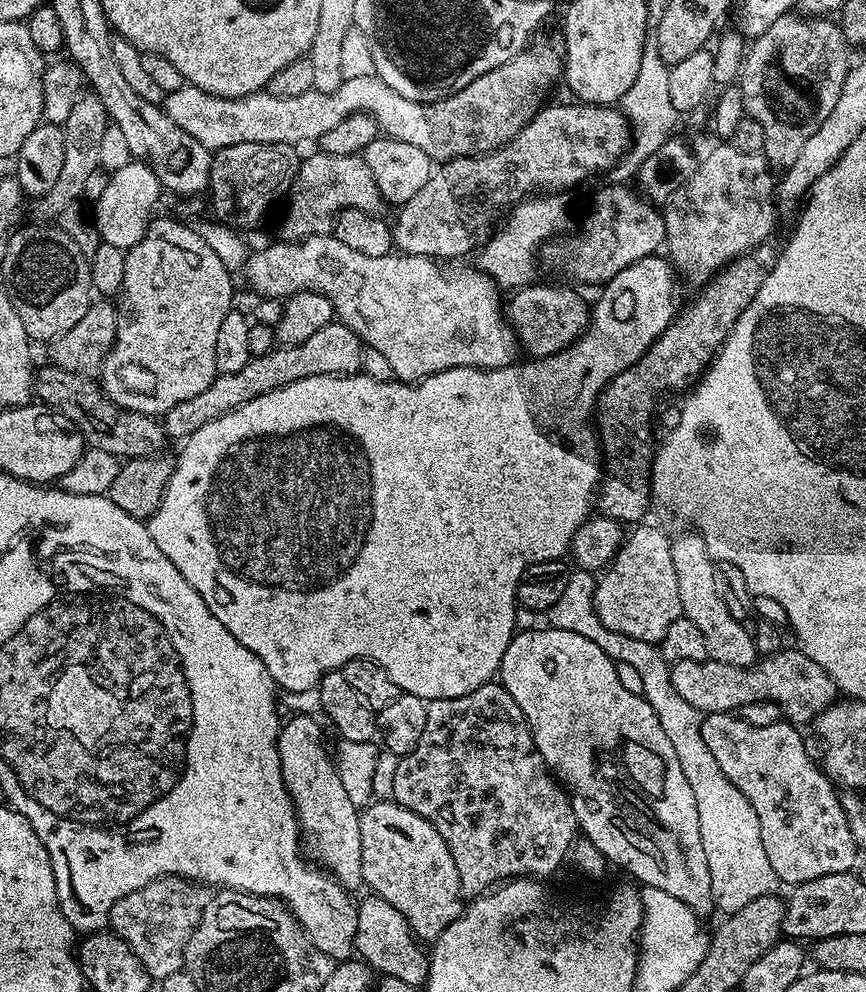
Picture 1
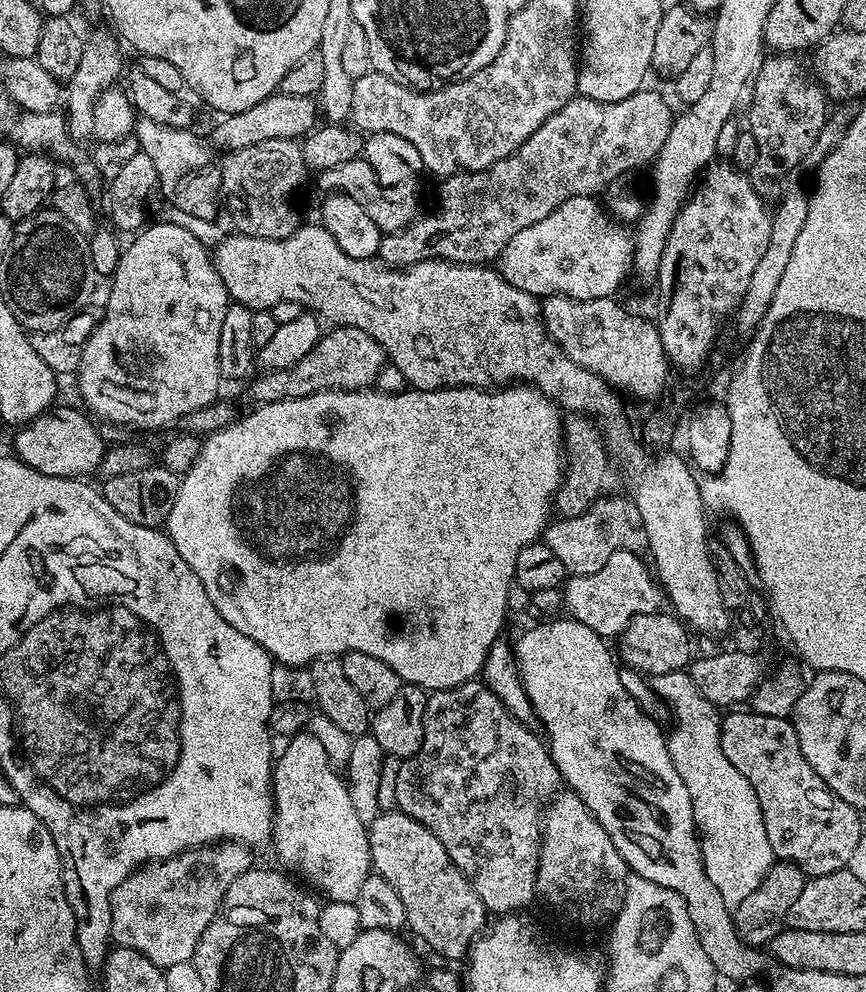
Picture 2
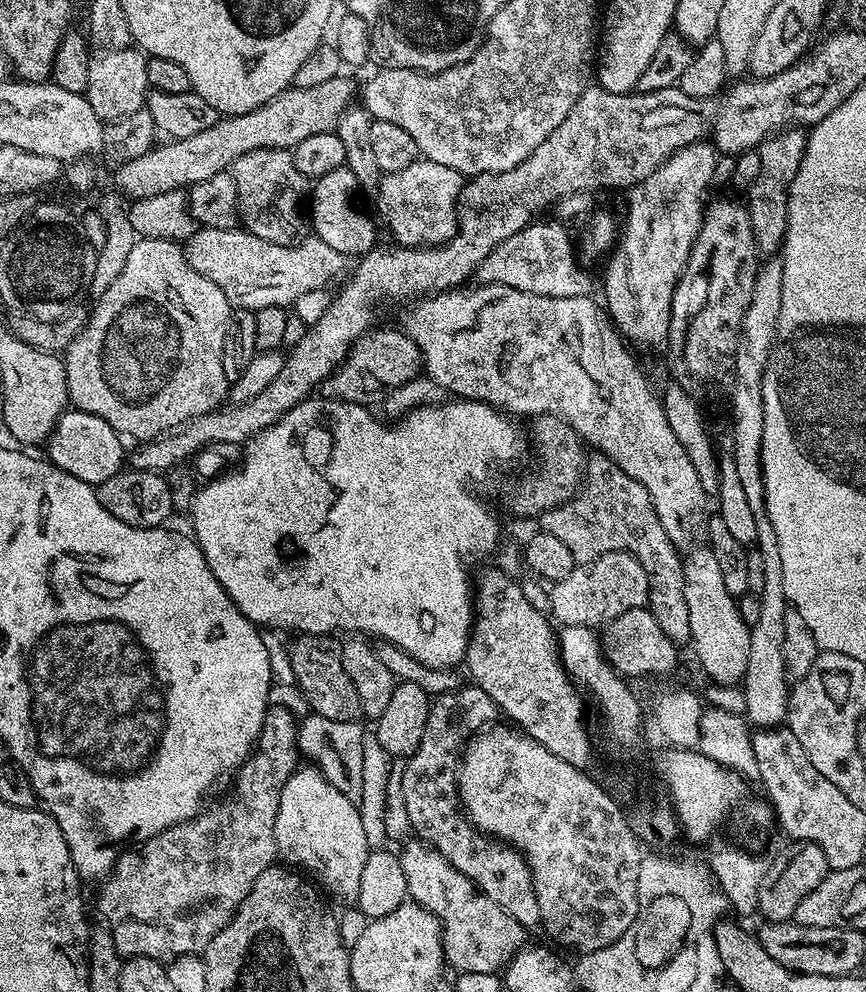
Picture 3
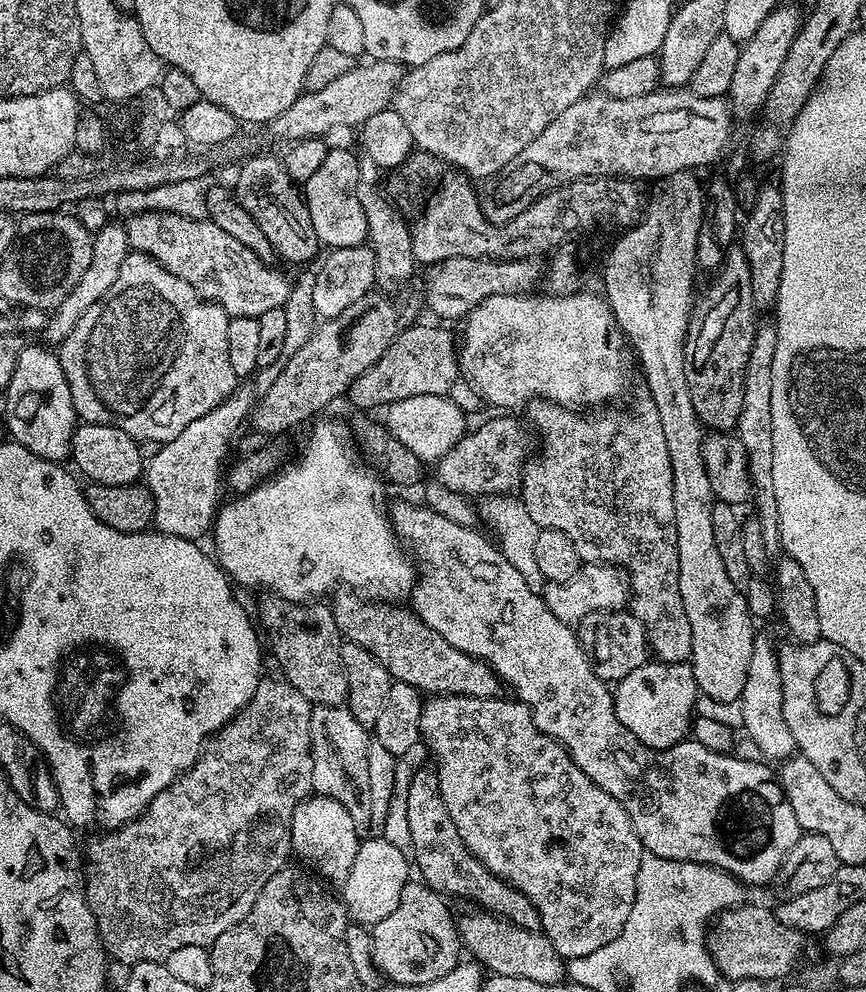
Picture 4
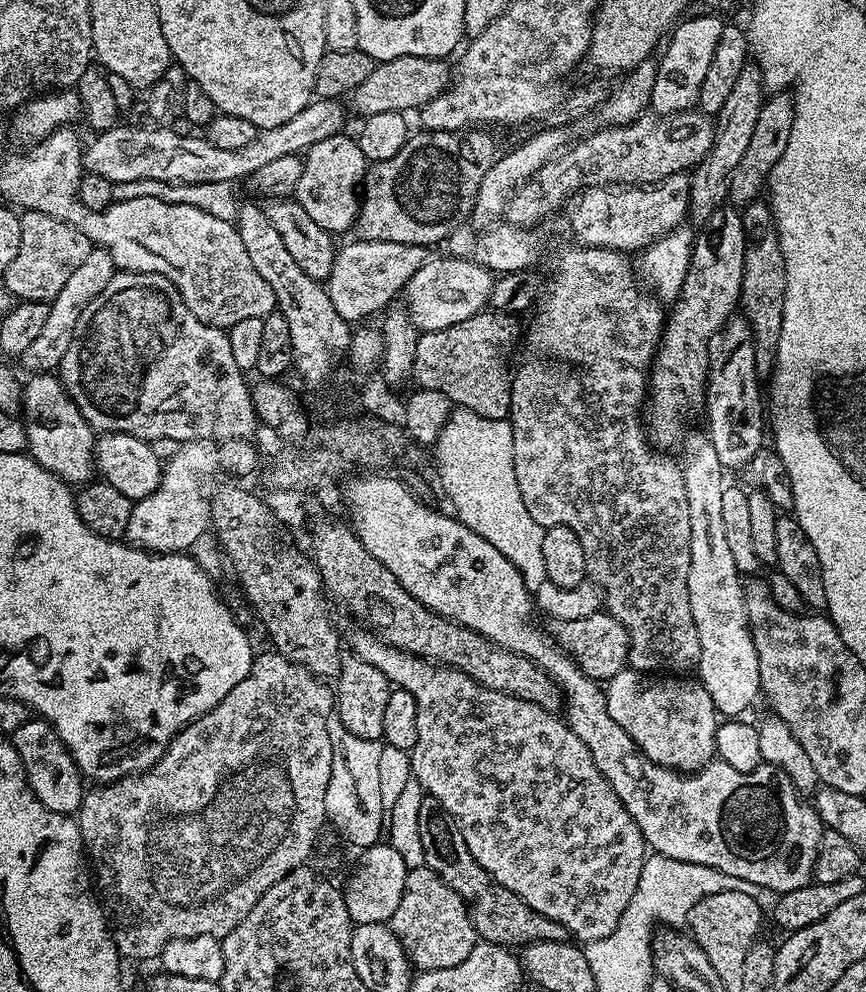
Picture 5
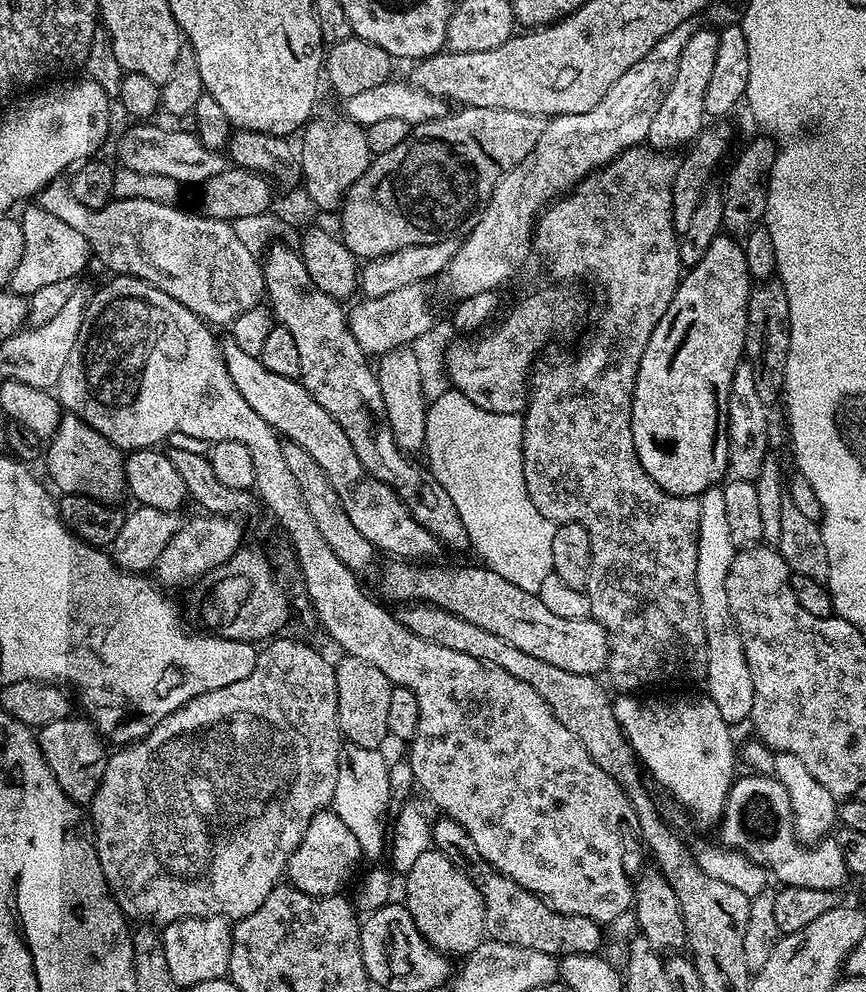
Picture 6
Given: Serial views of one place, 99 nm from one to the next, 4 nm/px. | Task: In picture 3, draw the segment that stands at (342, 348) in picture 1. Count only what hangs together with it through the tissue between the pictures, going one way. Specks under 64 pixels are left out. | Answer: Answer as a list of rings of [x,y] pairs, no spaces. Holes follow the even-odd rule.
[[[392,328],[373,330],[354,341],[343,364],[320,385],[318,392],[326,400],[373,406],[383,398],[384,388],[400,388],[421,372],[420,348],[408,335]]]

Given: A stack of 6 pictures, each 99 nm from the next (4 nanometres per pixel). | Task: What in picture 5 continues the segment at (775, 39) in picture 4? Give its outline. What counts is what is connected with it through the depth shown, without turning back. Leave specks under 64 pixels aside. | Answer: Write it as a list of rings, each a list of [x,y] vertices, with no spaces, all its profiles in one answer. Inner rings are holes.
[[[750,62],[744,67],[742,74],[738,74],[738,79],[734,81],[734,87],[730,89],[730,94],[726,98],[726,103],[722,105],[722,110],[718,110],[718,114],[714,117],[712,145],[706,158],[702,158],[702,162],[698,162],[695,168],[691,169],[690,189],[687,198],[688,215],[693,221],[695,219],[697,222],[709,220],[716,211],[723,209],[729,203],[728,191],[730,190],[730,178],[734,174],[734,166],[738,166],[738,162],[742,162],[742,154],[746,151],[751,136],[754,135],[754,126],[758,122],[758,114],[762,114],[765,99],[766,89],[760,69],[755,63]]]

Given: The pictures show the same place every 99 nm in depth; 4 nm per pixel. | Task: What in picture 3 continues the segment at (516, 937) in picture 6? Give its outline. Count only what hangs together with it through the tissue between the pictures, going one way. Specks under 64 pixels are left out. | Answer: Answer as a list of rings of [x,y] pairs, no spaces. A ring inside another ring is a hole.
[[[457,686],[451,692],[444,692],[432,700],[432,709],[426,718],[426,730],[422,734],[422,742],[418,742],[418,750],[414,750],[412,756],[407,757],[404,769],[402,770],[402,798],[406,802],[406,815],[410,817],[410,829],[415,839],[424,841],[429,848],[434,849],[454,870],[466,874],[472,885],[490,902],[495,902],[514,918],[523,928],[532,930],[540,924],[540,911],[538,910],[538,894],[534,894],[534,882],[532,871],[524,856],[516,851],[511,844],[506,844],[492,837],[477,832],[475,826],[468,821],[464,809],[460,807],[458,793],[456,790],[456,769],[462,755],[462,749],[466,741],[473,734],[481,731],[485,726],[491,725],[495,716],[498,716],[498,709],[495,702],[486,694],[486,690],[475,686]]]

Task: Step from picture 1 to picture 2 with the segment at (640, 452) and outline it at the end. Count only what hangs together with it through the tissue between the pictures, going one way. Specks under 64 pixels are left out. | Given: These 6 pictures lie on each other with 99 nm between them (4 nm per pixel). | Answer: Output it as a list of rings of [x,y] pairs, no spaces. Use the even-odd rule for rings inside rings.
[[[568,414],[563,417],[564,425],[564,479],[556,491],[554,512],[557,517],[580,516],[597,500],[609,495],[616,484],[616,472],[606,447],[606,441],[597,425],[583,414]]]

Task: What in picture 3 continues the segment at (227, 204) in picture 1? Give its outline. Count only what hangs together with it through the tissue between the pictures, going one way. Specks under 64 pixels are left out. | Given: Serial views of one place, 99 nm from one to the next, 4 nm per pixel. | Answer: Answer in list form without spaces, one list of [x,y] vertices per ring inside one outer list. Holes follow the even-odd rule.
[[[286,148],[254,150],[230,169],[237,186],[239,223],[266,242],[295,248],[310,236],[310,216],[306,211],[306,178],[298,170]]]

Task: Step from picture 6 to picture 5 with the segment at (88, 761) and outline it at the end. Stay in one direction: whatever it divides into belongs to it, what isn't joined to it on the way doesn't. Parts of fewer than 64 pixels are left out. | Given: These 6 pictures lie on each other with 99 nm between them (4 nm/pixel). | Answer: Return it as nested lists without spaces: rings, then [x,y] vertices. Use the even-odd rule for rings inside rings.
[[[29,718],[22,726],[18,726],[18,730],[10,734],[10,739],[14,750],[18,752],[18,758],[22,760],[28,785],[38,798],[38,802],[42,802],[46,810],[65,814],[79,813],[86,784],[80,775],[79,768],[72,760],[71,752],[58,738],[51,724],[39,718]]]

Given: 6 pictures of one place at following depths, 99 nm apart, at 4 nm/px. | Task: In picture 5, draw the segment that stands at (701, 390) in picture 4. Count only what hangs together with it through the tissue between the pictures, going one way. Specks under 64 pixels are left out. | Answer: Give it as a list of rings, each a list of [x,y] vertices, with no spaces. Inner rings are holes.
[[[729,323],[720,333],[710,356],[708,386],[703,407],[708,408],[706,431],[721,468],[743,470],[765,447],[766,404],[760,401],[761,377],[756,374],[756,351],[747,323]],[[717,343],[717,344],[716,344]]]

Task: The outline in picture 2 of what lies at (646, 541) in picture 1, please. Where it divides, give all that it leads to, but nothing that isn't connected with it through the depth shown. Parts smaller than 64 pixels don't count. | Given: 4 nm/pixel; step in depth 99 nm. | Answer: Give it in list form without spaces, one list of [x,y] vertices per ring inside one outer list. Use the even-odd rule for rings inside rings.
[[[618,550],[606,558],[602,570],[594,574],[568,576],[563,585],[563,607],[571,619],[590,626],[594,634],[605,638],[619,637],[634,618],[661,611],[666,597],[643,555]],[[648,567],[648,568],[647,568]],[[661,603],[661,604],[660,604]]]

